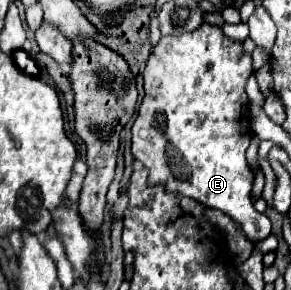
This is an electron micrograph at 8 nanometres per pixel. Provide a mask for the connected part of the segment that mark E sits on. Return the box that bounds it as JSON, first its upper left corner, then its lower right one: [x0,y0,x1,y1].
[132,22,272,242]

